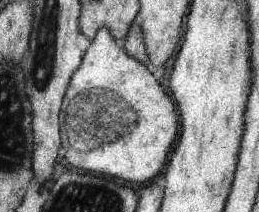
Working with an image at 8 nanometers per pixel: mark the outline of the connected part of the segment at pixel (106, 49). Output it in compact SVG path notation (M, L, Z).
M134 24L126 36L125 48L116 44L116 38L108 28L102 27L84 52L81 64L74 70L62 100L59 122L61 126L62 156L76 168L94 172L98 177L122 180L122 183L142 184L156 178L169 157L178 140L178 114L170 97L164 94L162 86L148 72L144 64L148 64L148 50L145 46L144 30Z

